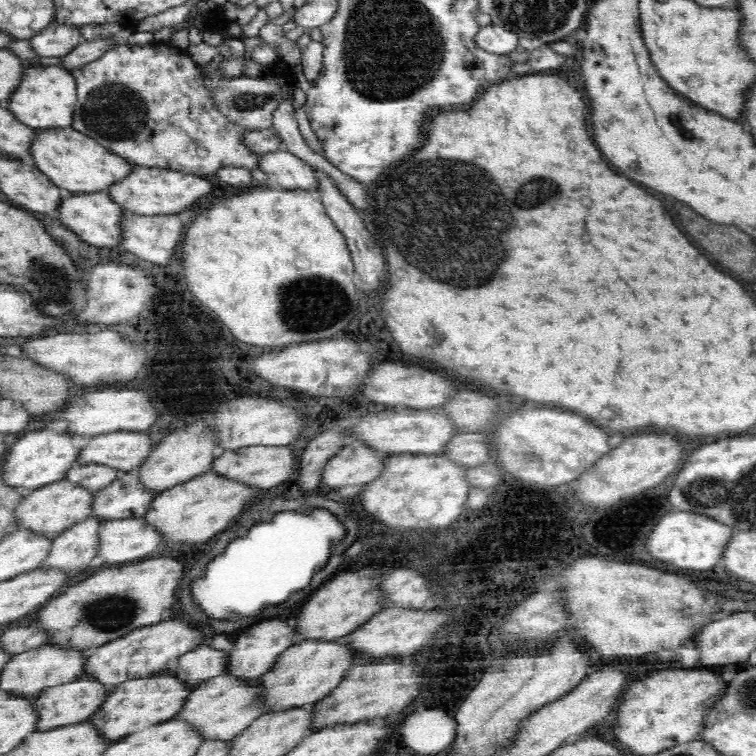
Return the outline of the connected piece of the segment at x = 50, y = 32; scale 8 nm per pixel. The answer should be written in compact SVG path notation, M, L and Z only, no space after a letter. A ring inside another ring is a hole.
M52 22L40 34L31 38L31 46L43 62L56 61L84 42L82 29L74 24Z

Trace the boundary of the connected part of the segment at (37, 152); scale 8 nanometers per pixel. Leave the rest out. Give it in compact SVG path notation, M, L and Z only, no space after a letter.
M74 127L37 130L33 143L32 153L37 167L44 171L46 176L50 176L56 186L66 188L74 194L110 192L116 183L130 178L135 167L128 159L104 147L91 136L78 132Z

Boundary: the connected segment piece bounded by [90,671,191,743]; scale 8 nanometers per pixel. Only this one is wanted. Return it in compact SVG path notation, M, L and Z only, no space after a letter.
M169 671L148 678L127 680L107 693L100 708L90 718L90 724L98 730L104 743L115 743L125 736L176 718L190 691Z

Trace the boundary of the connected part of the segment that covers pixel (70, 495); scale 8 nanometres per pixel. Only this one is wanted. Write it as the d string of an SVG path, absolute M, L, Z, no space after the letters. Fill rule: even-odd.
M66 478L47 484L38 490L23 496L14 508L12 529L26 529L36 535L54 540L71 526L90 517L92 493L78 485L73 485Z

